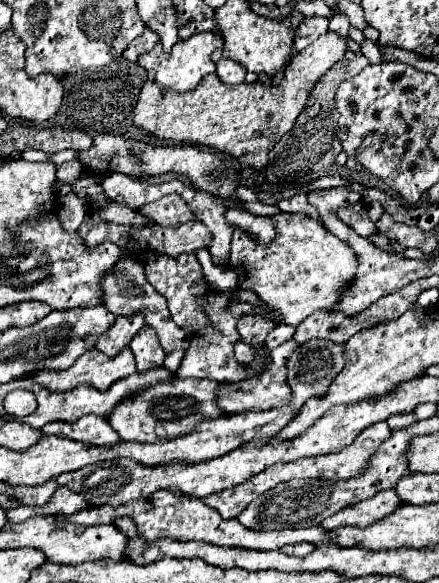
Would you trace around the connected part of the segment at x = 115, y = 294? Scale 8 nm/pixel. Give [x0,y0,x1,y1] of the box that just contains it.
[102,259,190,355]

